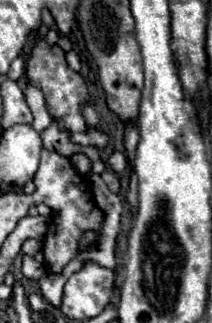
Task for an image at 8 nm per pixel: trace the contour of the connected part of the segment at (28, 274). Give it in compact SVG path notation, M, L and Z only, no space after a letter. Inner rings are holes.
M24 254L22 256L21 272L26 278L39 281L45 270L43 265L39 263L35 258Z

